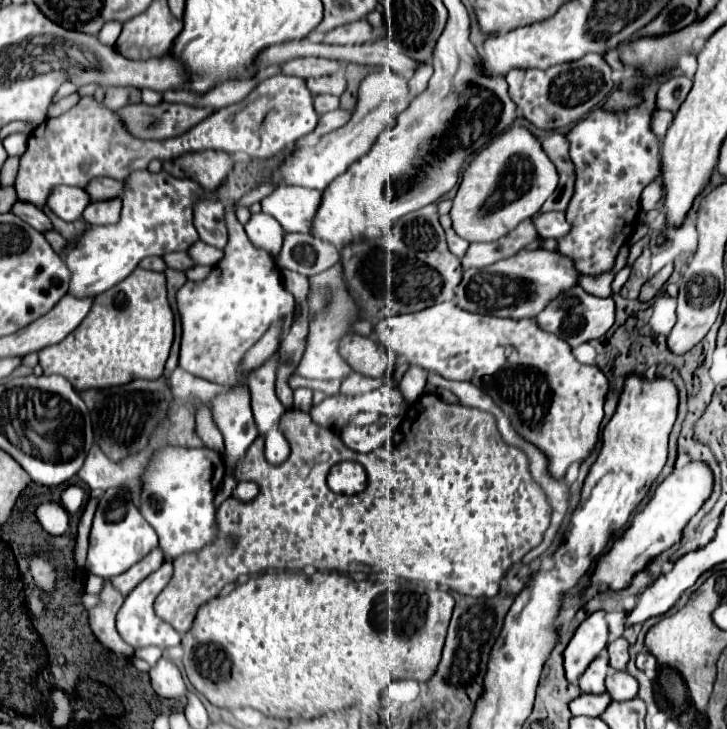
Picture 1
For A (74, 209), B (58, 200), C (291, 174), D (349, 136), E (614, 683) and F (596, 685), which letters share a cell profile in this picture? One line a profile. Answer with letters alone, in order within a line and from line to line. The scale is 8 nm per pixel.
A B
C D
E
F

